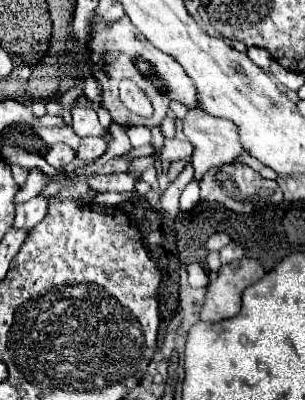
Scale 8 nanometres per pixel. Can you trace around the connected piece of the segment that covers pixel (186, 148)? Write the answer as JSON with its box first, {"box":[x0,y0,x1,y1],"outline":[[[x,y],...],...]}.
{"box":[160,140,192,162],"outline":[[[166,140],[160,160],[166,162],[174,162],[174,160],[182,160],[182,158],[190,158],[192,156],[192,144],[188,140],[180,142],[180,140]]]}

